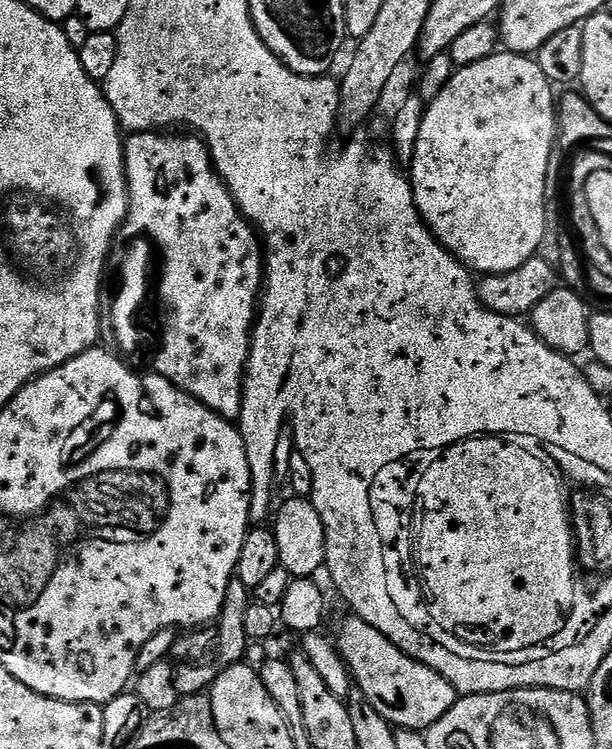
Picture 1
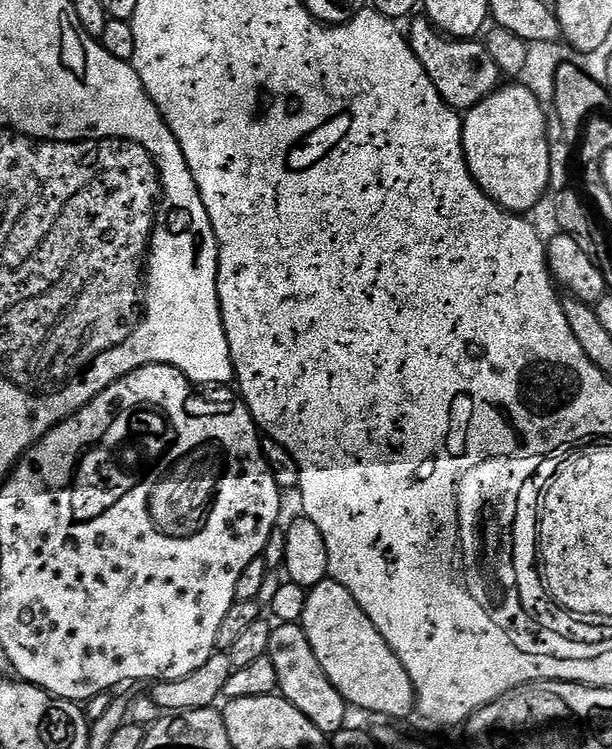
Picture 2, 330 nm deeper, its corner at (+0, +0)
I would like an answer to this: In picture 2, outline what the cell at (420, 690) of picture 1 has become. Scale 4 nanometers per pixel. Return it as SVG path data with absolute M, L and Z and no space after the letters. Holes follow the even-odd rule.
M325 578L322 583L307 589L307 593L306 606L299 623L304 629L318 662L322 662L322 670L326 670L326 678L330 678L338 694L342 694L342 698L347 700L353 709L365 708L368 712L377 712L380 715L377 717L380 718L413 715L415 692L412 689L409 675L406 674L406 666L398 662L398 654L390 650L386 638L378 634L374 622L370 622L362 606L354 602L350 590L346 590L346 586L342 586L337 580Z

